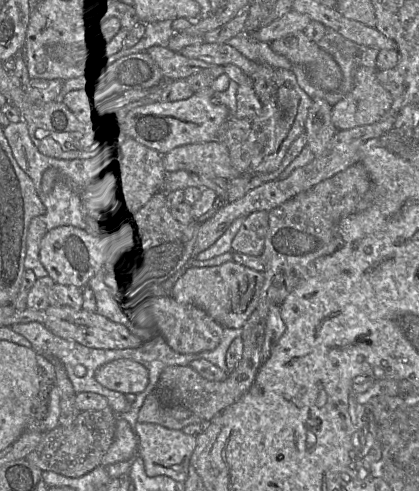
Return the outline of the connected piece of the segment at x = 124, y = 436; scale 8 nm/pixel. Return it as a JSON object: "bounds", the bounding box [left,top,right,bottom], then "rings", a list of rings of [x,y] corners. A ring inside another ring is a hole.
{"bounds":[101,416,138,466],"rings":[[[117,416],[114,441],[101,461],[102,466],[109,466],[134,458],[137,455],[138,438],[130,424]]]}

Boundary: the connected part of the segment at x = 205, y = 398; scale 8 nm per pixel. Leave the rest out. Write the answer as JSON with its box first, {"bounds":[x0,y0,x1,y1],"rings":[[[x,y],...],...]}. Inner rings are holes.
{"bounds":[137,295,269,430],"rings":[[[261,295],[258,307],[251,314],[241,329],[244,349],[241,361],[236,368],[228,371],[224,381],[210,381],[203,378],[196,370],[187,366],[168,366],[161,372],[155,389],[147,395],[139,409],[137,421],[153,423],[168,429],[182,430],[189,424],[202,420],[210,421],[223,410],[238,401],[252,386],[262,364],[262,348],[265,342],[265,320],[269,312],[269,304]],[[165,406],[183,406],[192,412],[186,419],[178,420],[166,414]]]}

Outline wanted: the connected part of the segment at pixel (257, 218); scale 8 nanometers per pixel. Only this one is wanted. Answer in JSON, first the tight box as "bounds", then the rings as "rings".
{"bounds":[233,211,269,256],"rings":[[[256,211],[248,215],[234,237],[233,252],[260,256],[264,250],[265,238],[269,228],[269,212]]]}

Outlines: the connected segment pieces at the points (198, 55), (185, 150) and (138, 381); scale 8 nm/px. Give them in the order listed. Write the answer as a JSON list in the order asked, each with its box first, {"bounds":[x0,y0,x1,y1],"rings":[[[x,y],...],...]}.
[{"bounds":[179,43,259,78],"rings":[[[203,43],[201,45],[187,46],[179,53],[187,58],[201,60],[210,64],[236,65],[249,78],[257,71],[259,65],[229,44]]]},{"bounds":[162,141,240,181],"rings":[[[217,141],[177,147],[162,156],[162,165],[165,173],[182,170],[228,181],[240,176],[231,163],[227,146]]]},{"bounds":[96,354,149,395],"rings":[[[130,354],[118,355],[100,366],[96,373],[98,382],[124,395],[139,394],[149,383],[146,366]]]}]

